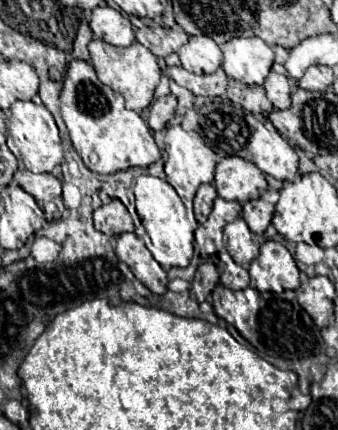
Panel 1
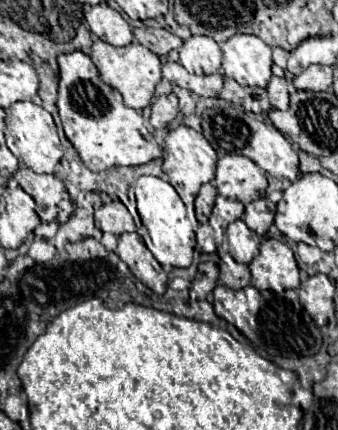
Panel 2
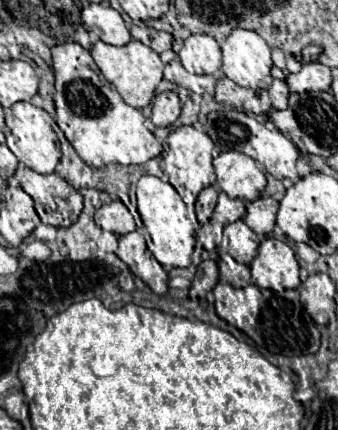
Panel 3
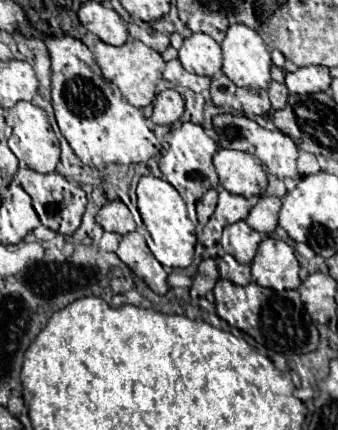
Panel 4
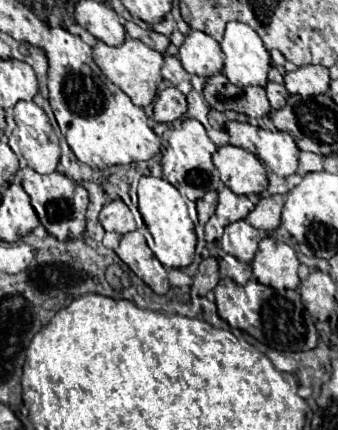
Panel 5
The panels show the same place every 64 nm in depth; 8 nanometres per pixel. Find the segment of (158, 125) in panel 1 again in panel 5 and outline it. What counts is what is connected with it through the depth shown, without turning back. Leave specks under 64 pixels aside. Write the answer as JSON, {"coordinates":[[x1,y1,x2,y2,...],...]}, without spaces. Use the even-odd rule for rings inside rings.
{"coordinates":[[168,86,162,92,158,92,154,100,154,122,174,122,186,112,186,96,174,88]]}

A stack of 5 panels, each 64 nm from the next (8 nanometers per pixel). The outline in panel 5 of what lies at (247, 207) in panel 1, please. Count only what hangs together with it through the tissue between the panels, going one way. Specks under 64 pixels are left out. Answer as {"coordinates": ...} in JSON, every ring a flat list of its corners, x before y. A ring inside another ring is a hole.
{"coordinates":[[274,194,274,196,266,196,262,198,256,208,248,214,248,224,252,224,256,230,262,232,274,232,280,226,280,214,282,214,282,206,284,206,284,196]]}

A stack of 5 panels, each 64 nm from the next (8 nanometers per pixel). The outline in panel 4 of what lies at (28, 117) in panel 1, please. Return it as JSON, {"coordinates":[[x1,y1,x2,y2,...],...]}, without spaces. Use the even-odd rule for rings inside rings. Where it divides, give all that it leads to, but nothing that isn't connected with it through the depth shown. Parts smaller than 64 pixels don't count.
{"coordinates":[[18,102,16,106,10,108,8,114,10,114,10,124,12,124,12,134,8,138,8,146,16,154,16,158,24,166,28,166,40,174,54,172,56,164,60,162,60,142,48,122,46,112,38,106,34,106,32,102]]}

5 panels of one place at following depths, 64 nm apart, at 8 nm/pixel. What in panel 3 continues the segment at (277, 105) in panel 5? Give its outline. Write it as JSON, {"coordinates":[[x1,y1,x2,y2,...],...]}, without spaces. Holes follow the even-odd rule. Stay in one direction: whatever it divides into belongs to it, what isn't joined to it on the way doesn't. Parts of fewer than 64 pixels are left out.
{"coordinates":[[274,80,268,92,276,110,284,110,288,106,288,84,284,80]]}

